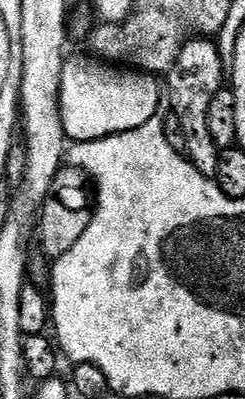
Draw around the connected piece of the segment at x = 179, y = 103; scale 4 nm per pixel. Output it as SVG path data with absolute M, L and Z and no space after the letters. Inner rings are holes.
M188 38L184 45L180 47L178 58L174 62L172 69L166 73L166 100L170 103L170 110L178 116L185 131L187 145L189 147L188 159L196 169L209 178L215 177L219 168L219 158L221 149L216 148L216 140L212 137L212 132L208 129L208 119L212 116L212 103L216 100L216 95L220 92L220 87L226 84L226 60L220 57L220 52L215 48L213 41L208 38Z

